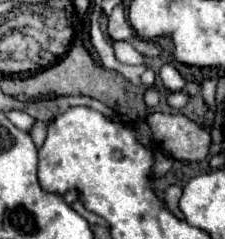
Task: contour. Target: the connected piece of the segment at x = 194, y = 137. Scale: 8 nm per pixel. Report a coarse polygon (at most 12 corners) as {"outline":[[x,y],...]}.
{"outline":[[151,112],[147,124],[173,158],[201,162],[209,130],[183,114]]}

